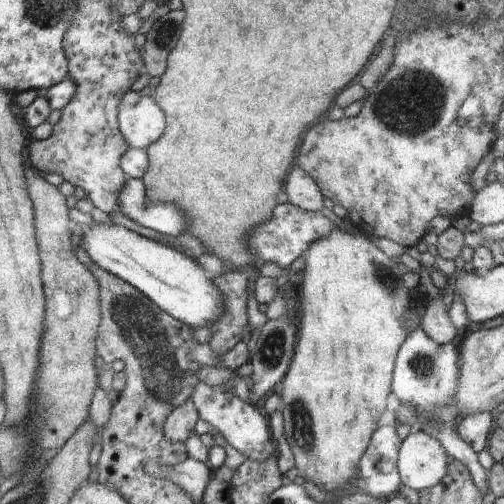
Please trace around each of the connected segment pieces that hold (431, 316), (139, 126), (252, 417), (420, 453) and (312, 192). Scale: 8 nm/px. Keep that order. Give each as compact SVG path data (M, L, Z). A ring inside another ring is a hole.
M423 266L420 270L421 283L426 286L427 300L424 305L424 314L421 316L422 328L426 334L438 344L446 344L447 342L459 341L460 332L455 329L452 324L448 309L442 299L442 290L434 286L430 279L430 270Z
M132 90L119 106L119 129L130 147L145 150L164 134L164 111L152 95Z
M201 381L193 388L191 399L200 419L219 430L227 442L242 452L246 458L264 462L268 457L276 457L274 455L276 454L274 442L270 438L270 432L268 432L268 422L260 407L254 408L238 395L226 390L226 384L208 385Z
M414 430L401 444L397 467L402 484L422 490L438 484L447 471L445 448L428 433Z
M294 168L286 178L288 202L302 210L319 212L324 208L323 194L316 186L315 180L302 168Z

